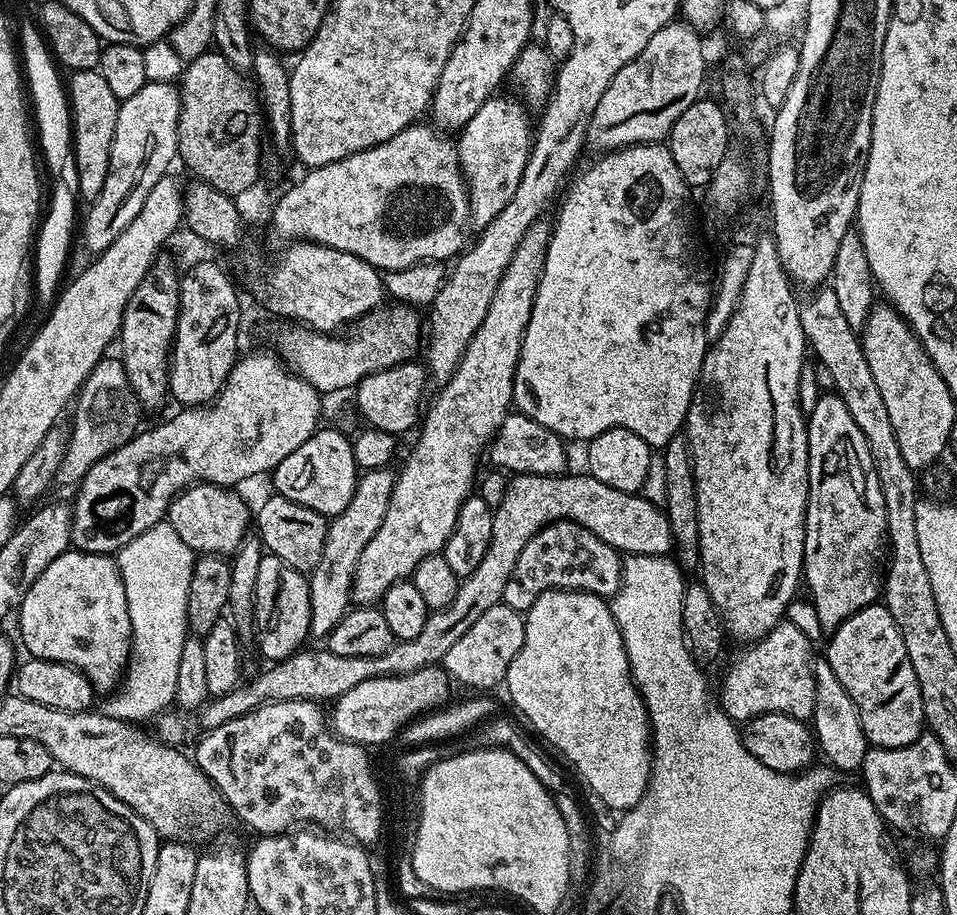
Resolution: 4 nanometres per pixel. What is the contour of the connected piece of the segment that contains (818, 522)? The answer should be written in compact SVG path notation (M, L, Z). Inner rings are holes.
M821 394L814 410L807 413L808 426L808 505L804 515L804 570L802 584L812 595L816 620L828 634L836 631L846 618L877 603L882 596L882 565L886 560L888 527L886 502L878 482L876 467L858 422L850 418L846 402L835 394Z

